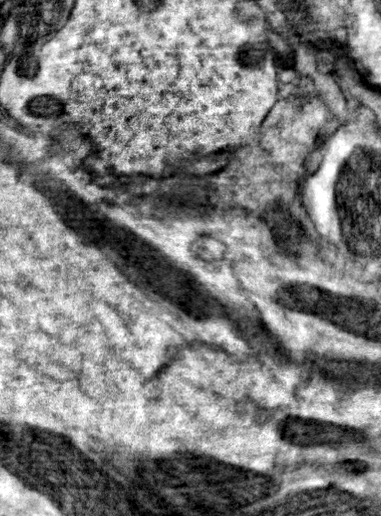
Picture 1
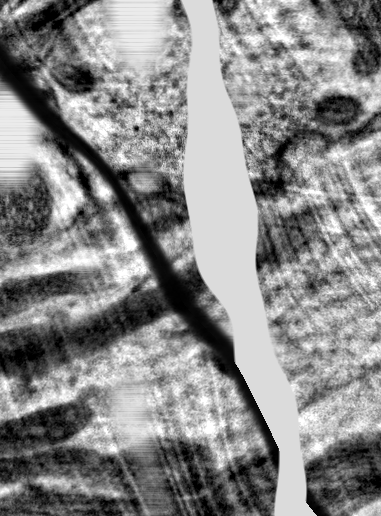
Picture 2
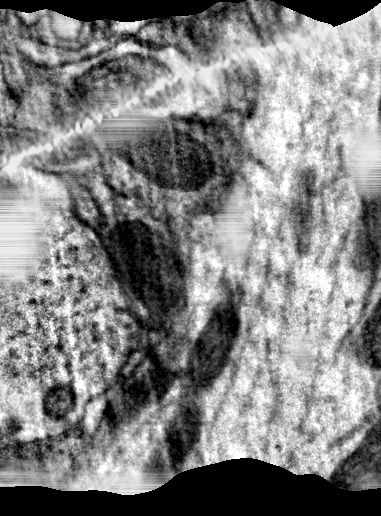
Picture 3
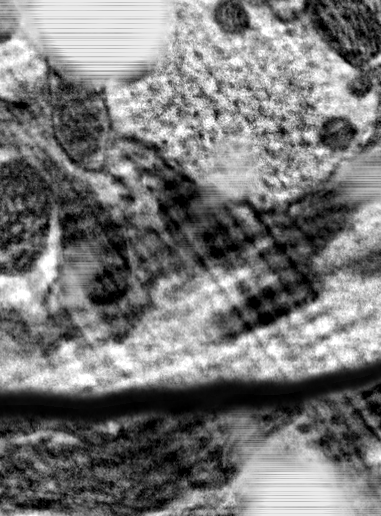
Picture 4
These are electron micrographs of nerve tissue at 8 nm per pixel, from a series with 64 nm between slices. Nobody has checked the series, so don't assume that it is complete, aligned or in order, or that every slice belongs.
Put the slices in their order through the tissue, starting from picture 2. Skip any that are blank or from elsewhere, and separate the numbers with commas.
2, 1, 4, 3

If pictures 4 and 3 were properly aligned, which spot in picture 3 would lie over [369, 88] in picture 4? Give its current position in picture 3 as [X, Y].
[12, 433]

